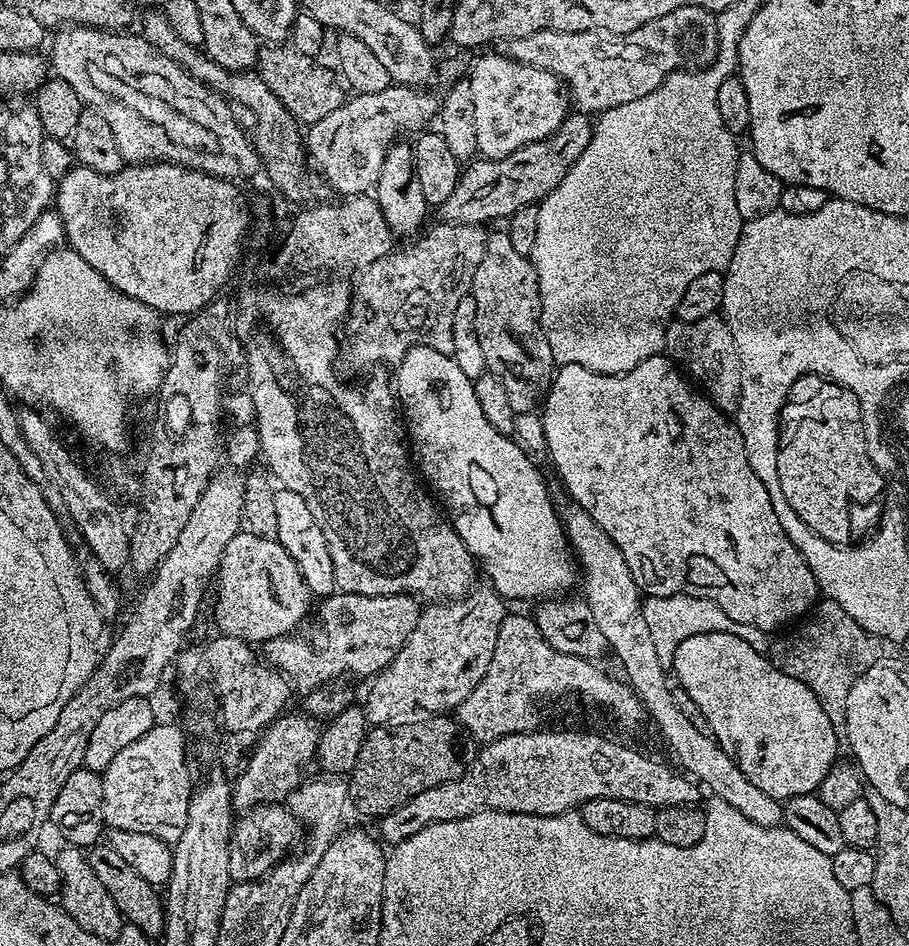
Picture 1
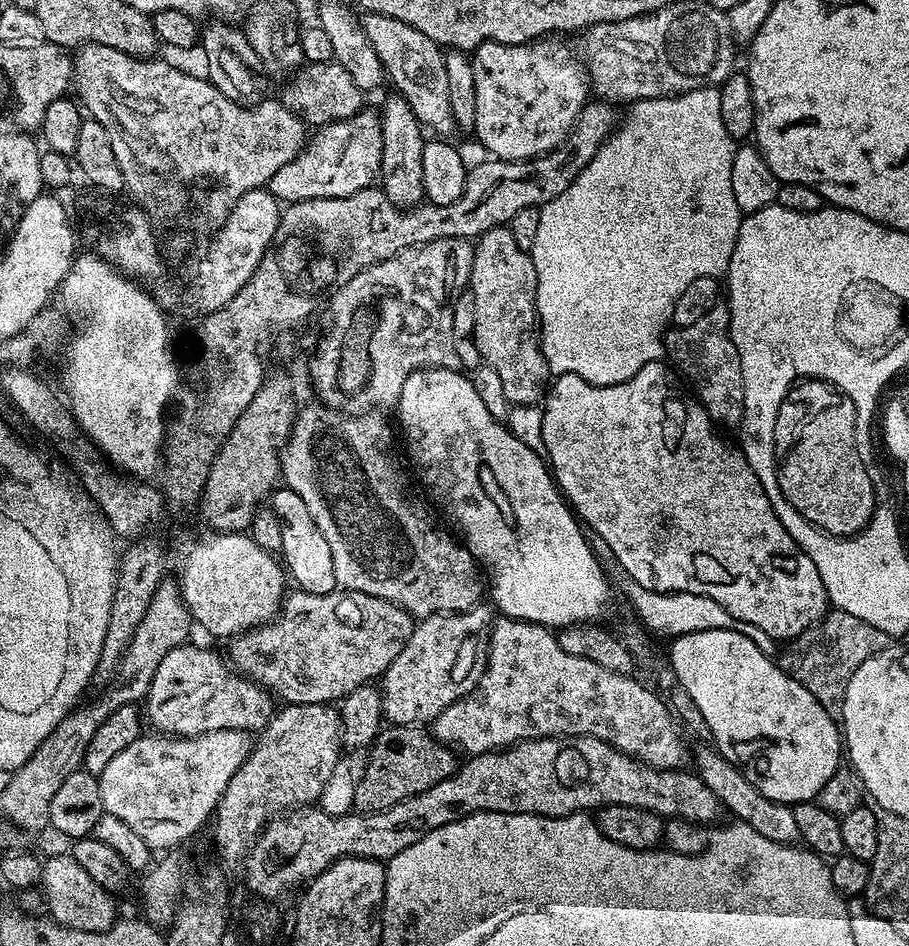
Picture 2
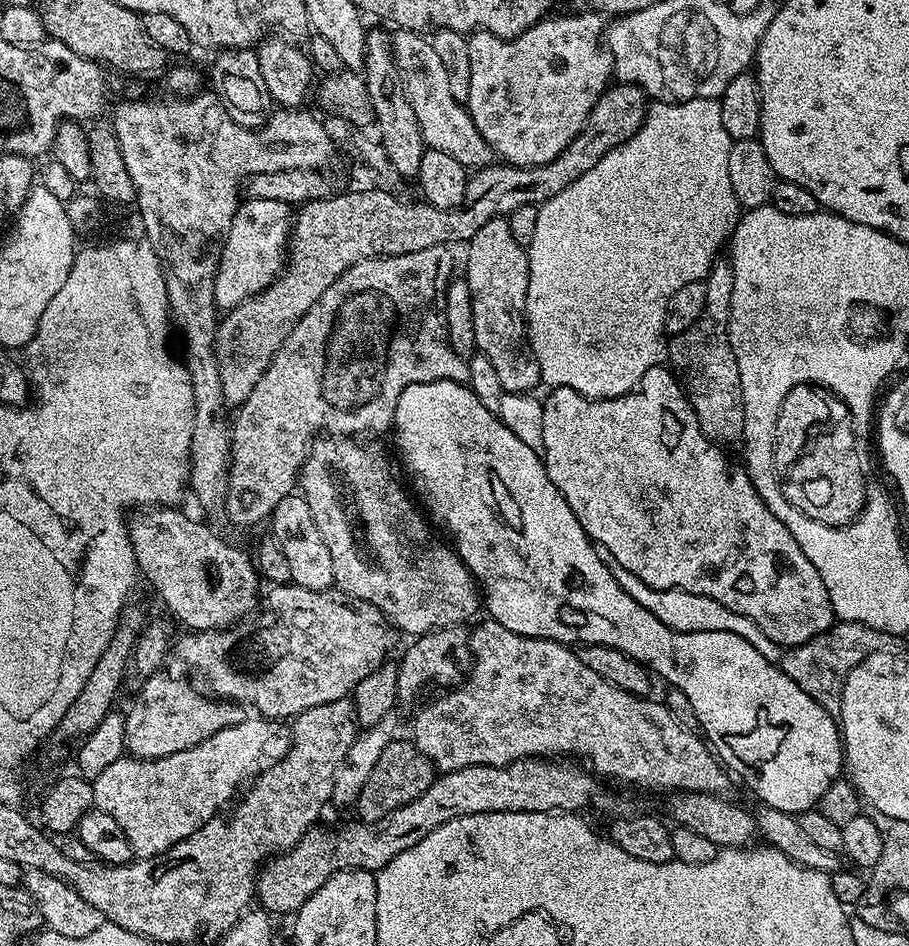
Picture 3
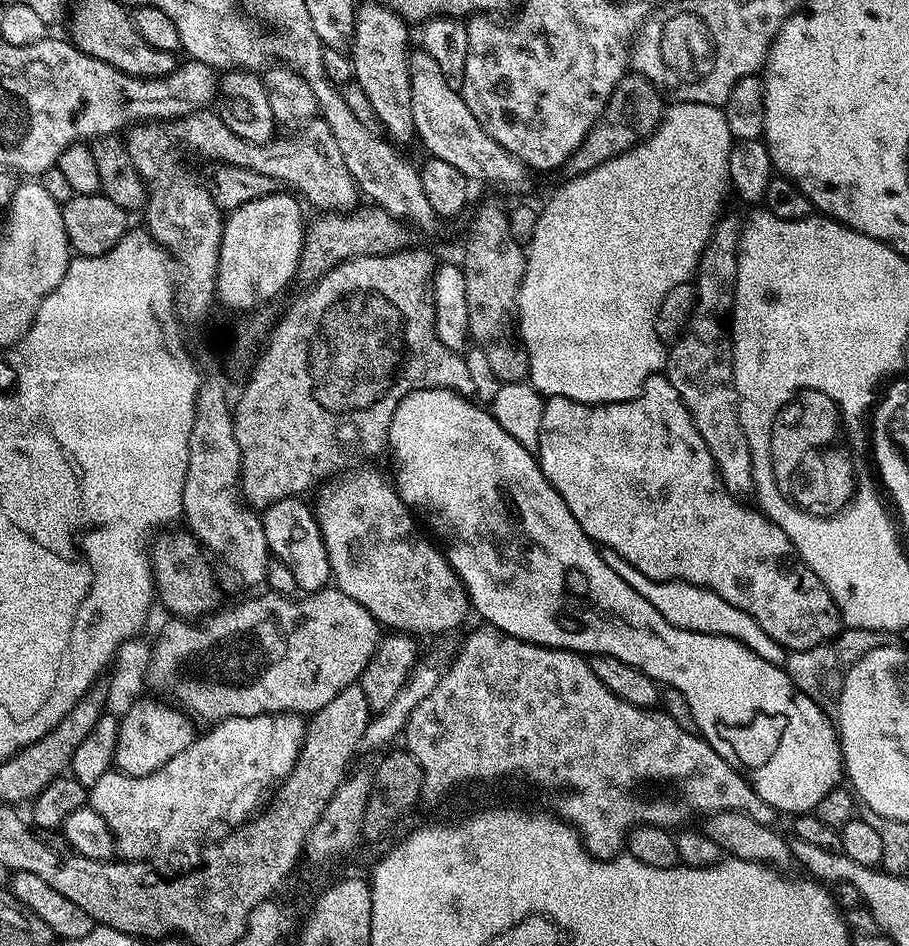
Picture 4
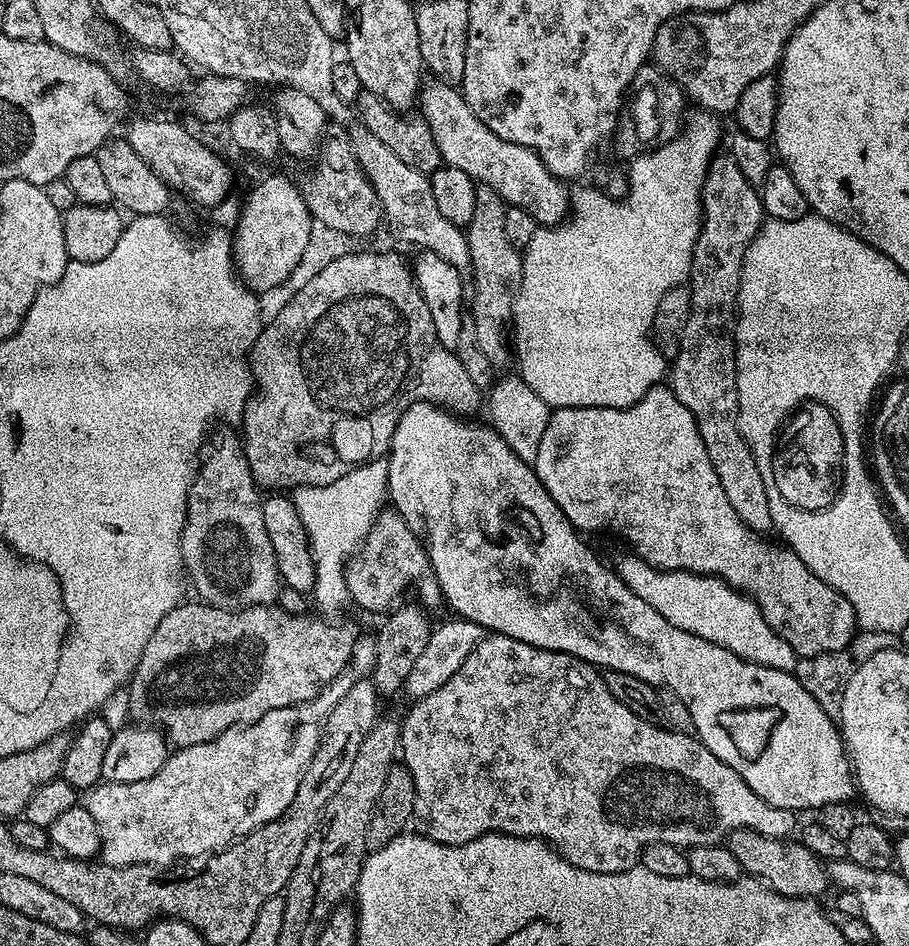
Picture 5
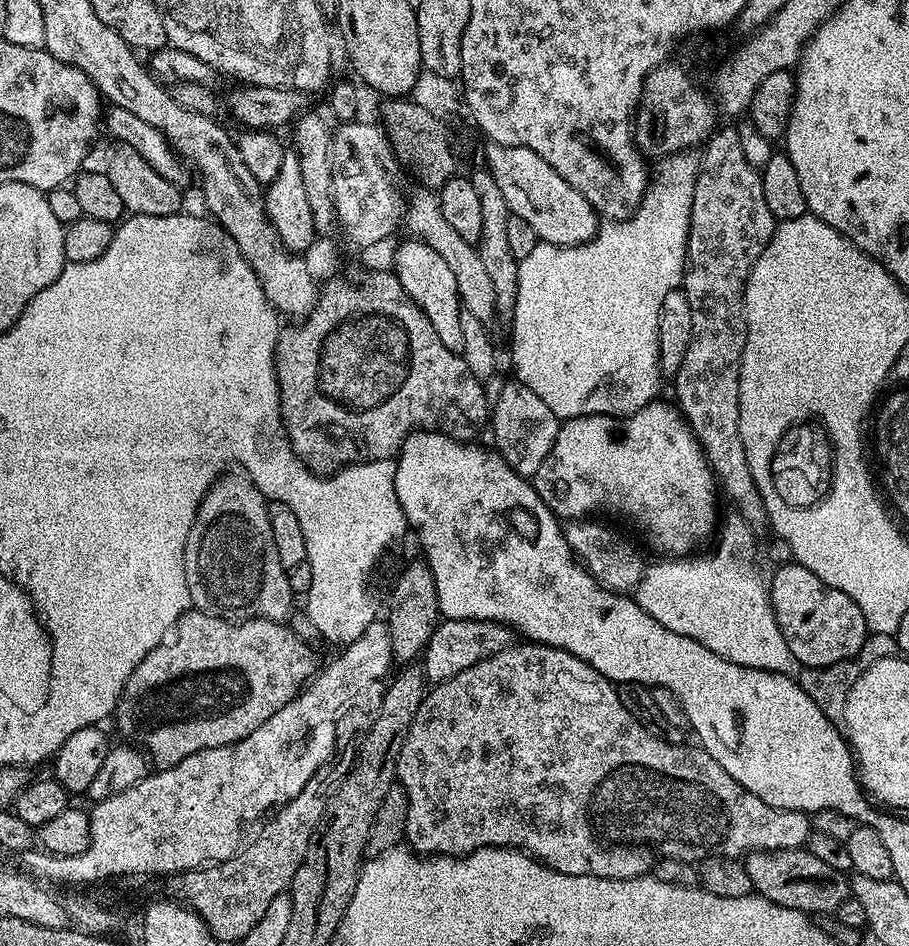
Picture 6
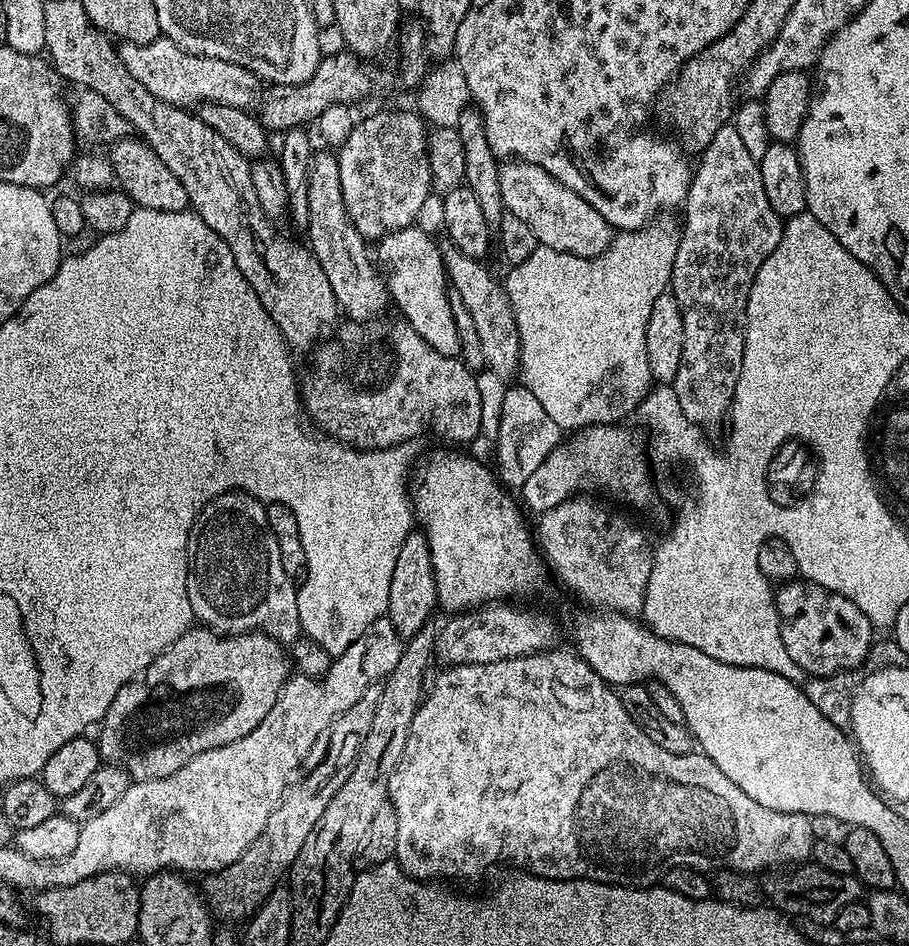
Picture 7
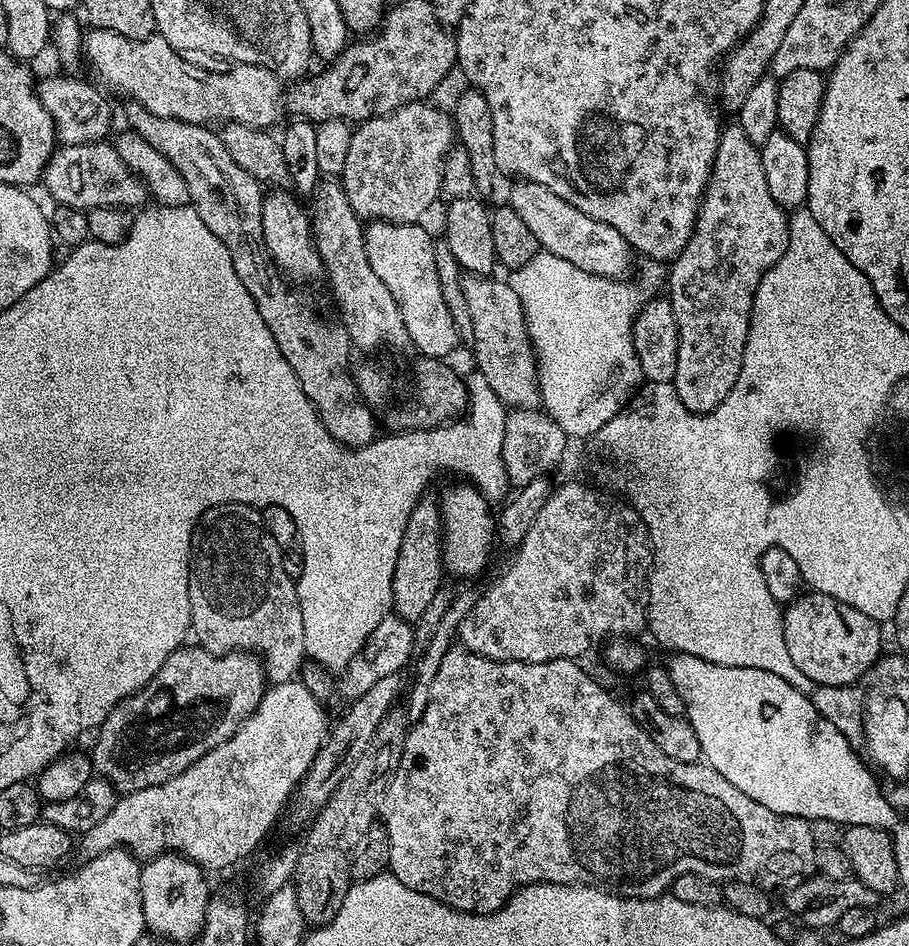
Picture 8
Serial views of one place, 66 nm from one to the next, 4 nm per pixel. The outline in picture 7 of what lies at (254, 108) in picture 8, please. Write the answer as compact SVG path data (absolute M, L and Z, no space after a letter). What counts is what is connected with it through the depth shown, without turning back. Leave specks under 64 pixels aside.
M161 38L149 44L125 44L119 45L120 60L130 70L130 74L154 98L162 98L162 102L179 104L181 106L199 106L206 104L221 104L222 106L236 106L238 108L251 109L258 100L258 78L250 70L238 66L234 62L222 62L209 56L195 56L193 52L188 52L185 48L179 48L173 40Z

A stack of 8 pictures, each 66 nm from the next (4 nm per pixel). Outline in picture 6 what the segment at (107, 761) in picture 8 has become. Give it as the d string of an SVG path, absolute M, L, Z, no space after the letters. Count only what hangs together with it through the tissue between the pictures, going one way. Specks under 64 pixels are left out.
M203 610L186 611L180 615L178 622L174 622L172 629L162 638L162 642L158 642L158 646L154 646L154 650L150 650L150 654L146 654L146 658L142 658L142 662L138 662L138 666L130 674L120 699L116 702L114 713L116 728L125 736L121 737L129 745L145 746L144 744L148 744L148 748L146 747L147 759L157 769L174 766L178 762L182 762L182 758L190 758L190 754L198 754L207 748L221 748L232 744L235 740L246 738L251 732L258 730L258 726L262 726L262 722L266 722L266 718L270 718L275 712L282 710L282 706L286 706L286 702L290 702L298 693L304 691L308 681L318 671L316 651L317 649L313 645L298 638L287 623L279 620L241 620L237 622L224 620L220 616L211 616L209 612Z

